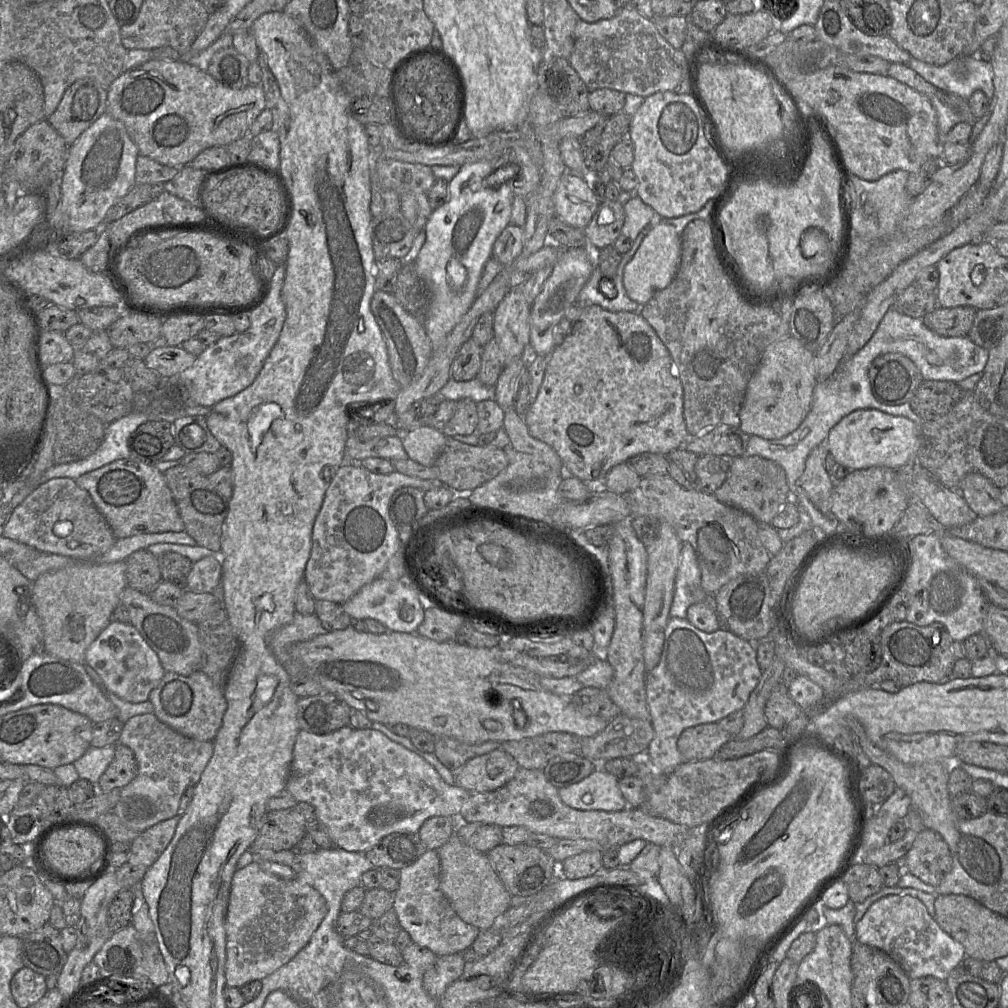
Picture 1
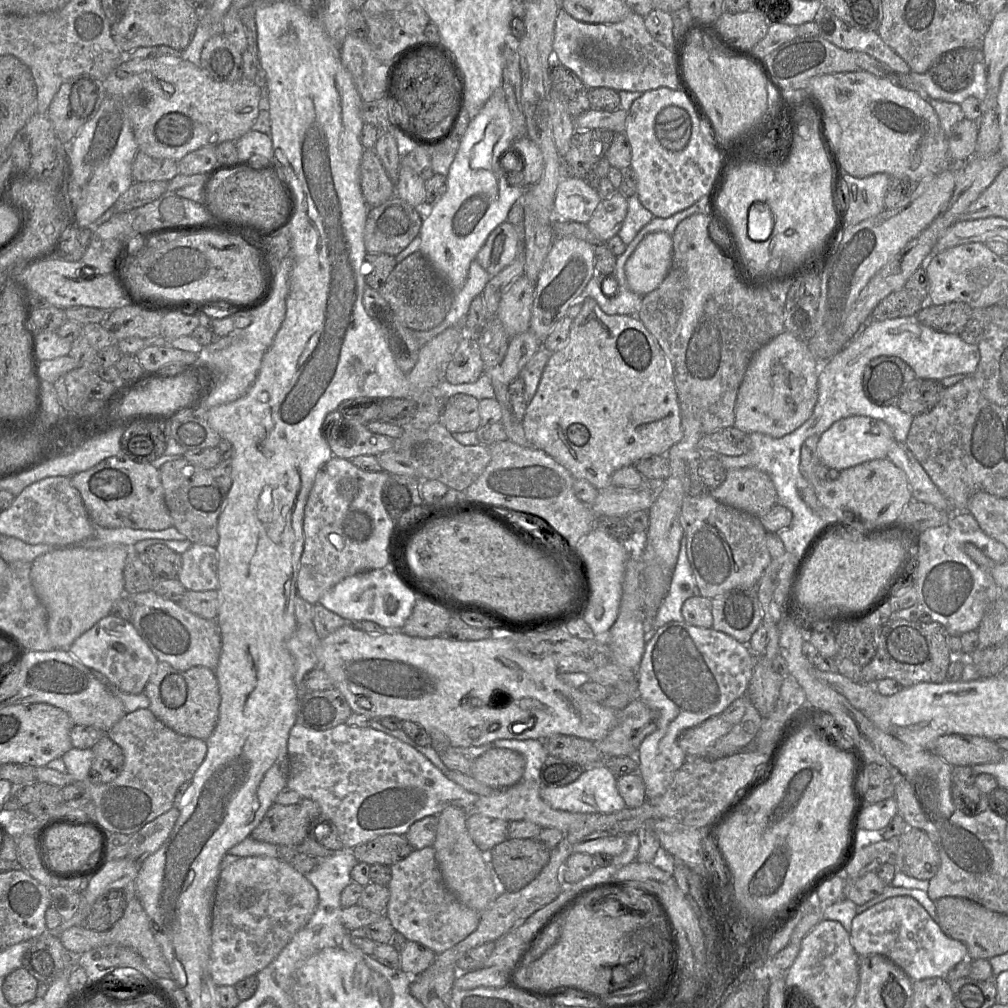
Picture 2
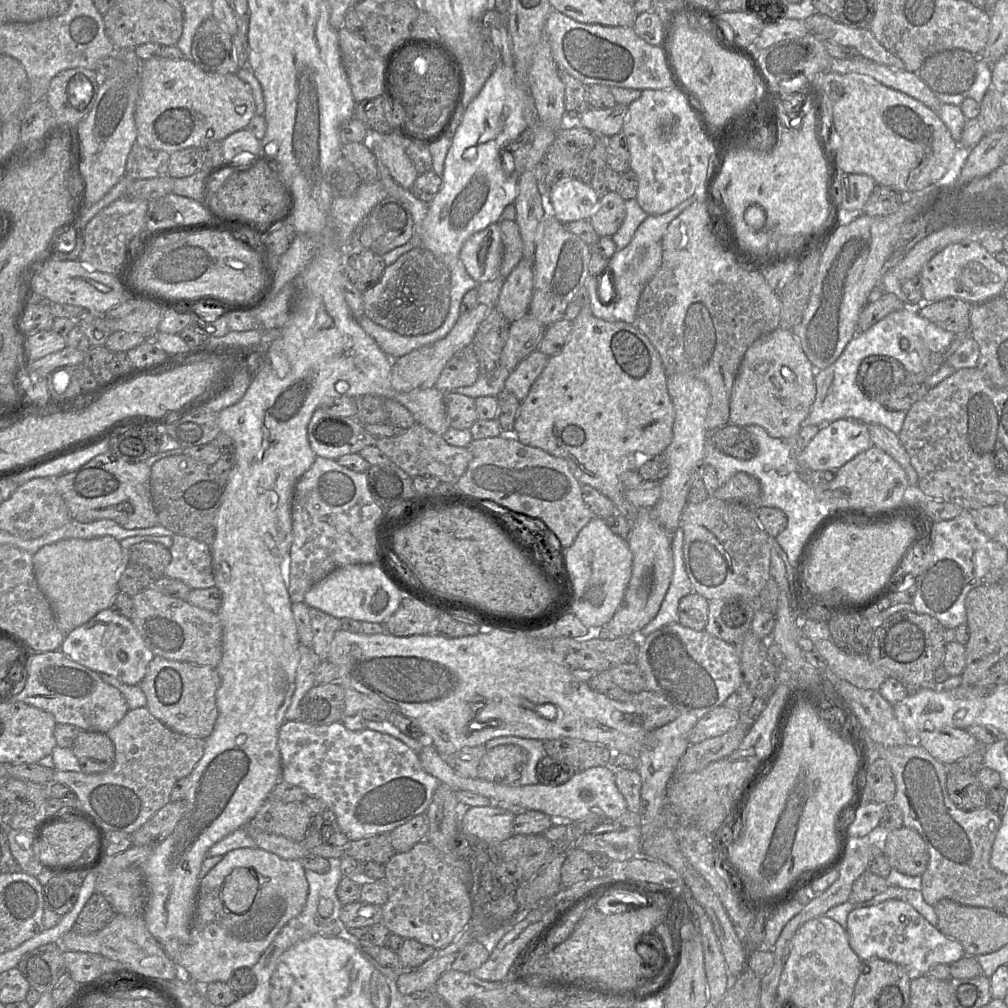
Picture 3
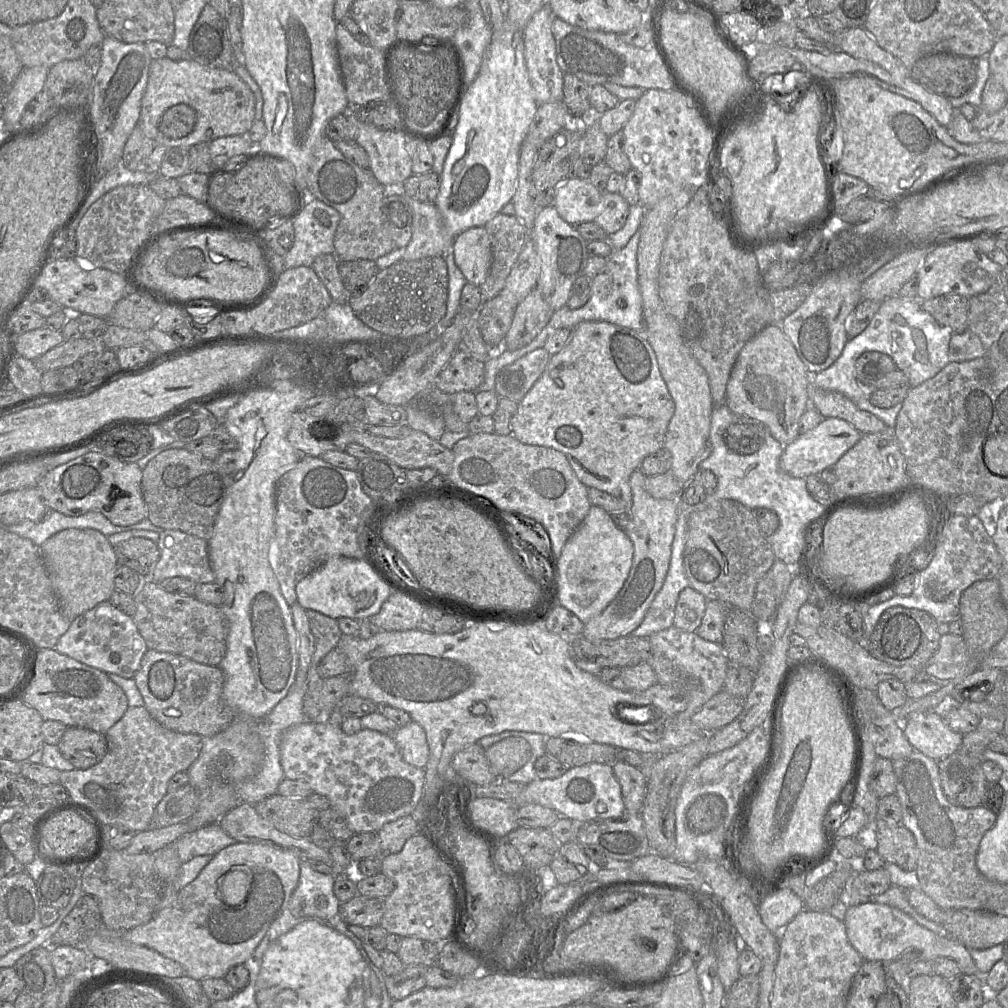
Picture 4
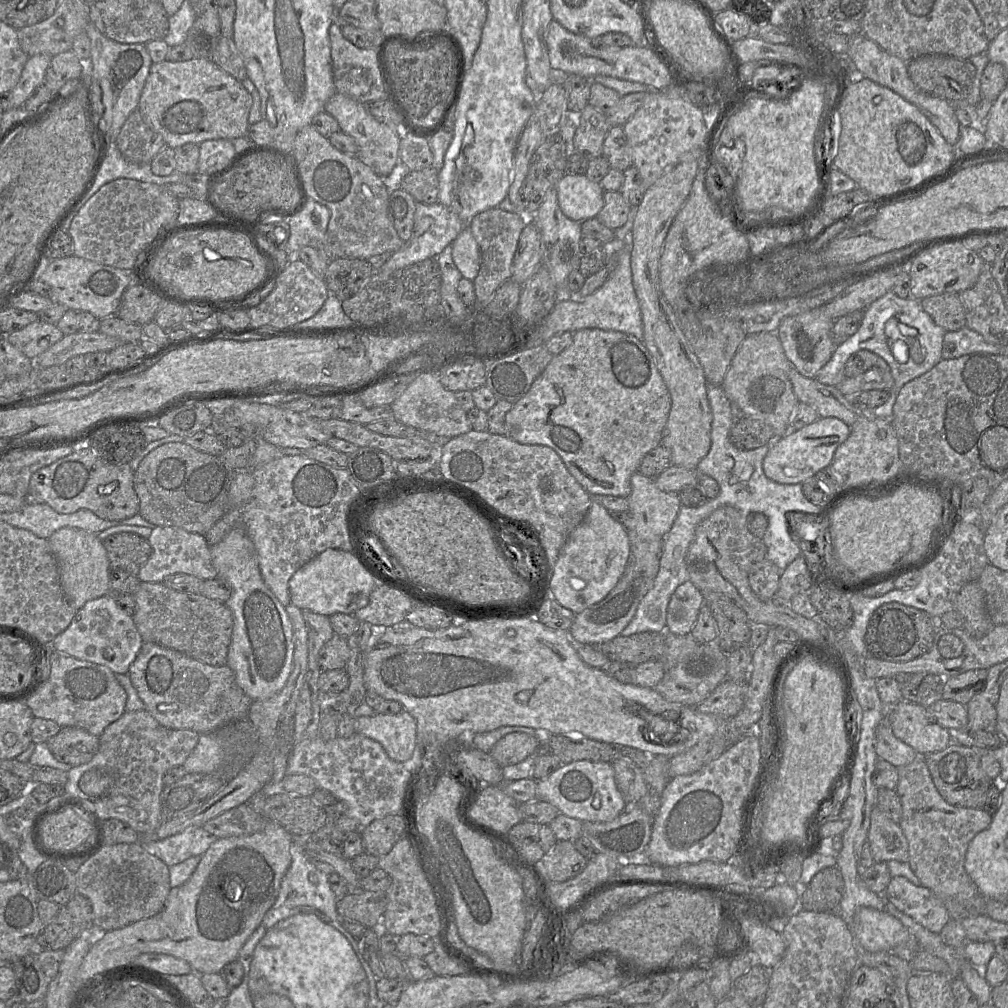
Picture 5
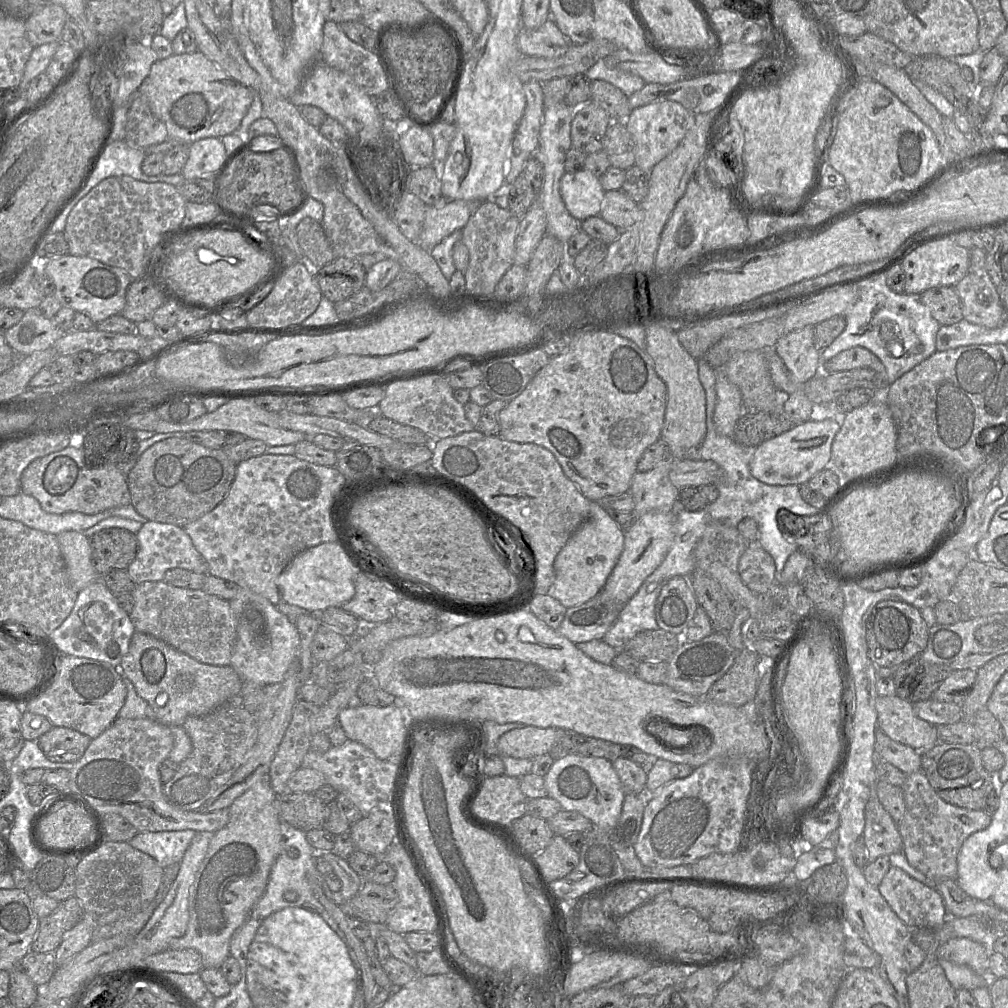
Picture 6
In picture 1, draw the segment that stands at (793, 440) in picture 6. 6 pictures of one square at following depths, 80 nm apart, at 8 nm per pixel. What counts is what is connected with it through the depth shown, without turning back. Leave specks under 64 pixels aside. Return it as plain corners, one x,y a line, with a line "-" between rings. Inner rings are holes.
856,410
830,430
825,446
840,466
850,470
874,466
898,470
917,459
921,447
920,426
908,418
878,410

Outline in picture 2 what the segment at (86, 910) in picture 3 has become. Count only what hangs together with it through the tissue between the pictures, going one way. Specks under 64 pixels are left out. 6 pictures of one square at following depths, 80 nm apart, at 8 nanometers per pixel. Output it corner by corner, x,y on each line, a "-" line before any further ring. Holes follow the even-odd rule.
110,890
103,893
96,899
94,904
90,908
88,915
83,920
83,923
76,926
85,926
91,930
96,931
105,931
122,917
126,906
127,900
124,892
122,890

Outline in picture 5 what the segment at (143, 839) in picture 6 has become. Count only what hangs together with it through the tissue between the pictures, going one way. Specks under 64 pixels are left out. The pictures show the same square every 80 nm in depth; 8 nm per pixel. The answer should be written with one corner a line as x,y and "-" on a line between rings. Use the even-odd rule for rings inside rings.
189,827
162,840
139,843
147,852
160,858
170,867
190,857
202,856
216,840
216,836
202,827

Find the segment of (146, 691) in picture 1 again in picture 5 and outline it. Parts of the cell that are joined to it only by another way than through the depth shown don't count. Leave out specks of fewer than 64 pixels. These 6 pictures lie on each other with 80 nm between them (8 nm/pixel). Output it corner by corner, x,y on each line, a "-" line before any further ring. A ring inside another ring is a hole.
110,593
86,602
76,611
68,628
56,636
50,645
61,654
106,666
114,673
128,674
143,643
132,616
118,606

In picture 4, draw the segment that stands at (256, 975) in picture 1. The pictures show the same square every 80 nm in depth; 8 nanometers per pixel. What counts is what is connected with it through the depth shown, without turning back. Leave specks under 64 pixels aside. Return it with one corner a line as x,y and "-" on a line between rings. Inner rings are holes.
236,841
216,853
188,885
176,890
168,884
168,894
155,916
142,925
122,931
122,937
175,960
183,967
186,976
196,980
224,978
231,967
243,964
252,955
272,923
287,908
299,882
300,861
290,850

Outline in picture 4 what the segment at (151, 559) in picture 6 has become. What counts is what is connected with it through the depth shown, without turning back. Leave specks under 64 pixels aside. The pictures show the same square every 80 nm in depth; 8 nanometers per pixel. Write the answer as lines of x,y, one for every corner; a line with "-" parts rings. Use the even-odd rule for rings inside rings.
164,529
159,533
157,546
160,558
150,577
153,582
172,577
185,577
197,584
215,581
205,539
179,530

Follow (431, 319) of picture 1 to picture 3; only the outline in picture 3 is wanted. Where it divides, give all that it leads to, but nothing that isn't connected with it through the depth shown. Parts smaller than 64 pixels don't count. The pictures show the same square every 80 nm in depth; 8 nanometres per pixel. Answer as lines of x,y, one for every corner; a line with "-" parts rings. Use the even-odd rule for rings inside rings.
498,62
479,94
466,108
444,162
442,188
428,204
428,213
421,225
421,245
432,252
449,269
449,261
459,257
465,241
473,234
500,220
504,208
514,203
518,194
516,173
507,175
502,166
502,151
527,128
524,118
525,95
528,87
518,84
514,67

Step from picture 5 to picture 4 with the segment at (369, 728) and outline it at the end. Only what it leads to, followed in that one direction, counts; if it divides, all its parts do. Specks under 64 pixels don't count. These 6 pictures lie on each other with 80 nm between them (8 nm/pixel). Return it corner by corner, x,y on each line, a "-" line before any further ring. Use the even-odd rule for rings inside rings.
411,721
403,727
398,727
393,734
389,735
407,763
425,768
429,758
429,746
425,731
419,723

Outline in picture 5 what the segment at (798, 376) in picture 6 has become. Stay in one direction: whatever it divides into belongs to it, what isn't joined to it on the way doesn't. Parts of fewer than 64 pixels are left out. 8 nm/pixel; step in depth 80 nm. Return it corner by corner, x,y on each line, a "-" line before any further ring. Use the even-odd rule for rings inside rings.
824,305
787,317
775,334
778,336
787,359
802,376
815,379
818,371
831,359
837,346
832,341
834,321
824,311

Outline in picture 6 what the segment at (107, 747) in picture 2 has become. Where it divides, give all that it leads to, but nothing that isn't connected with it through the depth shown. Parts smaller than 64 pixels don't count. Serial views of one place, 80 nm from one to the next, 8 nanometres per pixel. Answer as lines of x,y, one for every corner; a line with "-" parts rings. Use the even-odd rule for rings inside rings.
53,726
38,738
38,745
52,762
77,762
85,753
92,739
76,730

